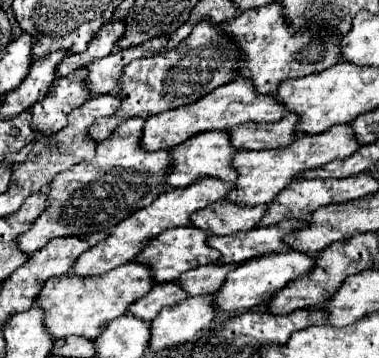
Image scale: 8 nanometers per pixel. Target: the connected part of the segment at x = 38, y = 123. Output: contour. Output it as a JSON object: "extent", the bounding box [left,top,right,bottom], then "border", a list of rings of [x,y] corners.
{"extent":[31,69,89,135],"border":[[[77,69],[75,73],[51,83],[45,99],[31,107],[31,125],[35,133],[49,135],[67,125],[67,115],[81,107],[89,97],[85,75],[87,69]]]}

